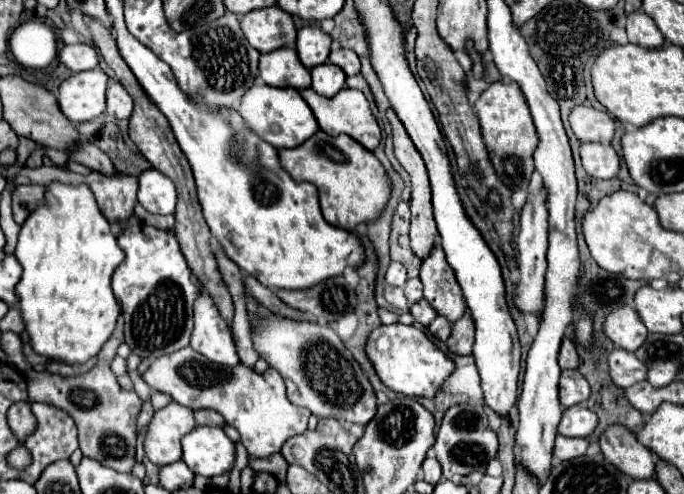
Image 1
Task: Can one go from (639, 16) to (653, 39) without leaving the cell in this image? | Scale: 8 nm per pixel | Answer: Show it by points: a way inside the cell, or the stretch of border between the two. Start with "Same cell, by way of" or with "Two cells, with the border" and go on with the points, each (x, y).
Same cell, by way of (654, 36)

